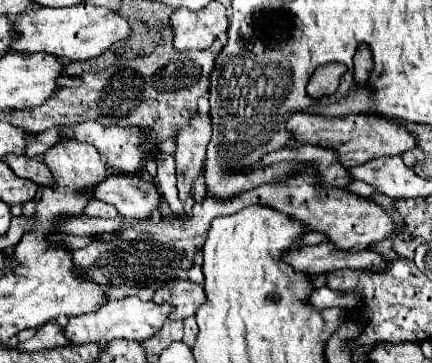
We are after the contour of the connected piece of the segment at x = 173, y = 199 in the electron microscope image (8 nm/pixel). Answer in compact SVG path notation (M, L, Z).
M158 153L158 175L156 181L164 193L164 199L170 205L170 211L176 217L184 217L184 205L178 199L178 191L176 191L176 167L174 167L174 157L166 155L166 153Z

